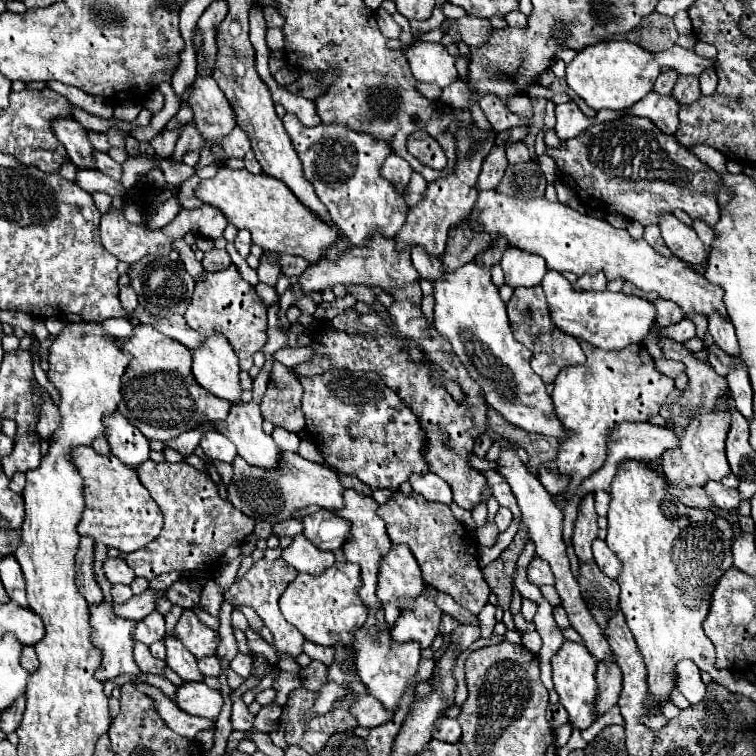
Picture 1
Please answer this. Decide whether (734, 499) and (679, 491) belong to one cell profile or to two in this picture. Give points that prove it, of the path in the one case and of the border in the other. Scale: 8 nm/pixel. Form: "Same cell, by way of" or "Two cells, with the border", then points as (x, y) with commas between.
Two cells, with the border (703, 487), (705, 489), (705, 492), (707, 493), (707, 496), (711, 497), (711, 500), (717, 505), (717, 508), (719, 508), (721, 512)

